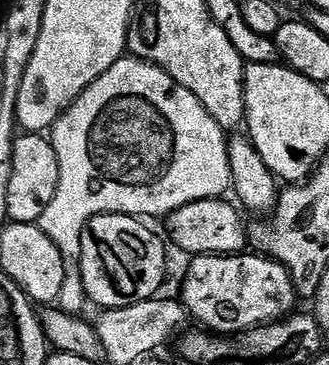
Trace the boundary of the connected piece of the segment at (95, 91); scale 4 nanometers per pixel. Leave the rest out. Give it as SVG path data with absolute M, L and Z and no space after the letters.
M123 58L116 61L107 72L100 74L100 78L96 78L96 82L92 82L92 86L88 86L88 90L84 90L80 94L80 98L76 98L76 102L67 108L52 129L52 143L59 158L59 188L56 190L52 202L48 203L43 216L37 222L38 227L44 230L44 234L48 234L48 238L52 238L52 242L56 242L56 246L64 258L64 287L60 290L58 299L58 304L63 312L78 314L83 311L81 308L88 304L86 288L82 285L80 273L82 271L82 234L92 217L105 214L135 218L146 216L166 218L170 213L180 210L180 206L188 206L197 200L213 200L221 197L225 193L222 191L225 188L227 191L231 187L227 139L227 133L216 122L216 118L212 118L212 114L208 114L208 110L204 110L200 98L196 98L196 94L192 94L192 90L184 90L184 86L176 83L164 69L149 64L147 60Z

